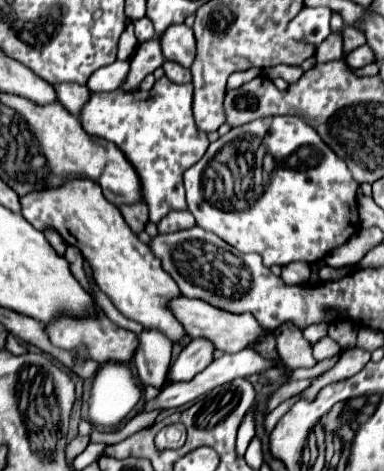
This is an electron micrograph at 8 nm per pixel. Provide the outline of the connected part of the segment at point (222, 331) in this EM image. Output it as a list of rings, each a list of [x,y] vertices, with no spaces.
[[[175,297],[167,303],[167,307],[173,311],[173,315],[177,317],[177,321],[183,325],[185,333],[195,337],[203,337],[207,341],[211,341],[215,345],[215,349],[221,349],[225,353],[237,353],[241,349],[245,349],[249,343],[257,341],[261,335],[265,335],[265,329],[261,329],[261,325],[249,315],[233,315],[227,313],[223,309],[217,309],[213,305],[207,305],[201,299],[187,299],[187,297]]]

